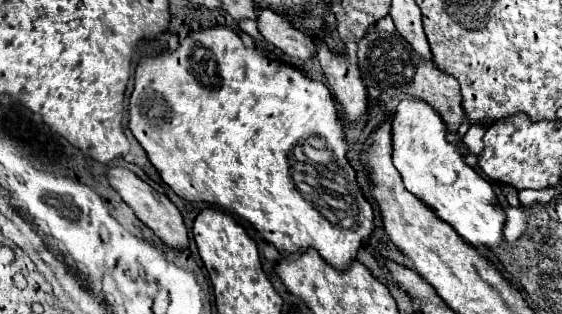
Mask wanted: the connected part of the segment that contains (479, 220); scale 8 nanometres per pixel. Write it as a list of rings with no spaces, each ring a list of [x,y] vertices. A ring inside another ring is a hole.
[[[404,98],[392,114],[392,164],[400,172],[408,192],[450,224],[468,244],[494,248],[504,240],[504,212],[494,206],[496,194],[476,170],[446,140],[446,124],[440,114],[422,100]]]

